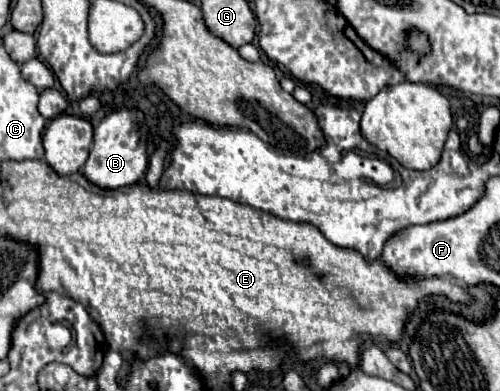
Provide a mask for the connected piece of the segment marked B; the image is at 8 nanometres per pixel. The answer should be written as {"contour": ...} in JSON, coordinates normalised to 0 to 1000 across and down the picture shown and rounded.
{"contour":[[[240,281],[224,286],[204,302],[204,312],[188,332],[188,363],[180,379],[180,399],[164,430],[164,445],[172,460],[204,486],[236,486],[244,476],[264,476],[272,471],[292,430],[296,430],[296,384],[292,384],[292,358],[280,353],[276,327],[268,322],[276,281]]]}

